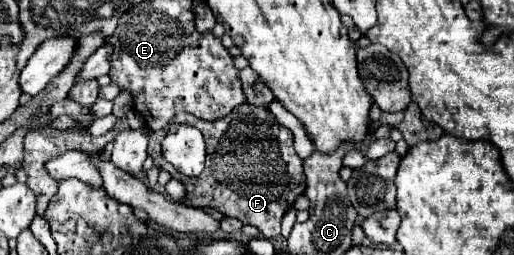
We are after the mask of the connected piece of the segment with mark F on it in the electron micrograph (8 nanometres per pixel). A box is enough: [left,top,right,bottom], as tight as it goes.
[162,103,306,239]

